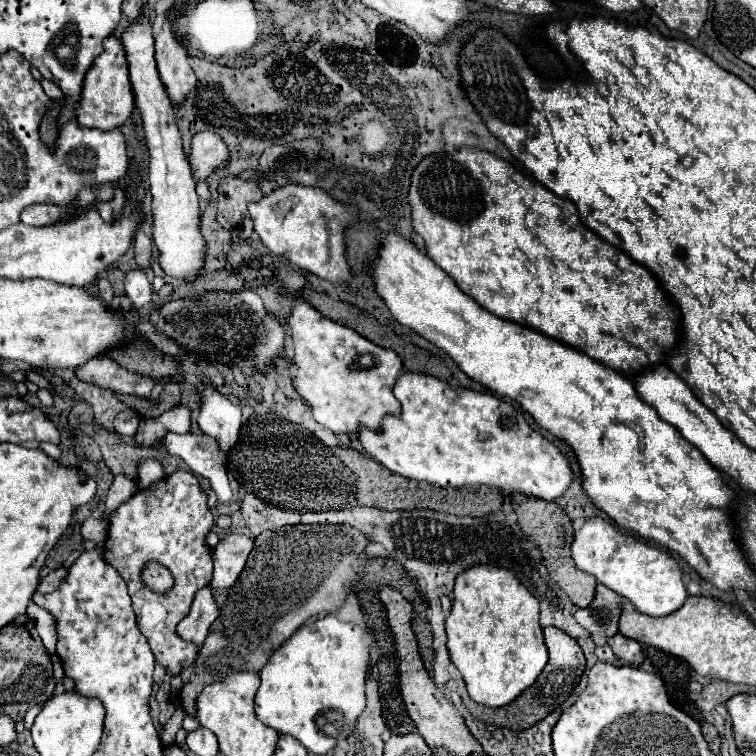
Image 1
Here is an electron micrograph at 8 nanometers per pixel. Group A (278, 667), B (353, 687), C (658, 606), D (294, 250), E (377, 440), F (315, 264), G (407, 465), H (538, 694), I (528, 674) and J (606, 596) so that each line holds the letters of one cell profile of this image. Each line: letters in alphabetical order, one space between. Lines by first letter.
A B
C
D F
E G
H
I
J

